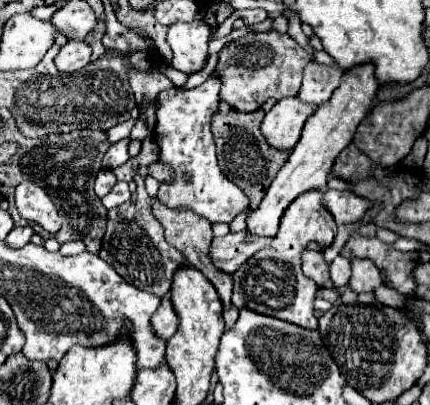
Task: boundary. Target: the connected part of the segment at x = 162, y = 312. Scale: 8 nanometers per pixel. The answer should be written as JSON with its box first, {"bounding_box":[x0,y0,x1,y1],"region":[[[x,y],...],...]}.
{"bounding_box":[150,294,178,342],"region":[[[168,294],[162,298],[162,304],[154,312],[150,324],[152,324],[154,334],[158,338],[162,338],[164,342],[168,342],[174,336],[174,332],[178,330],[178,316],[176,316],[176,312],[172,308],[172,302],[170,302],[170,296]]]}

